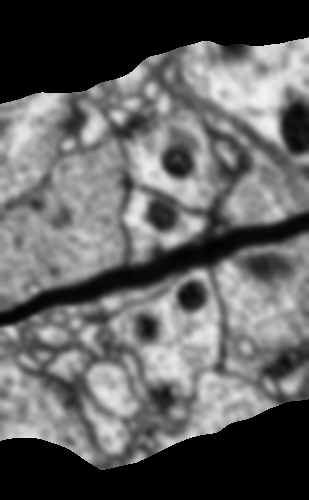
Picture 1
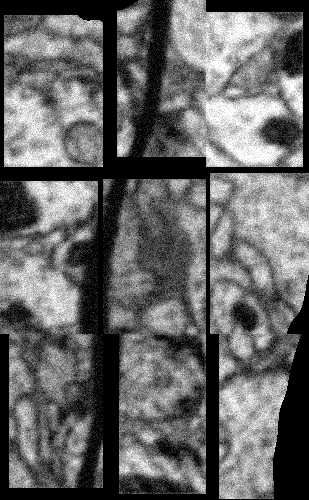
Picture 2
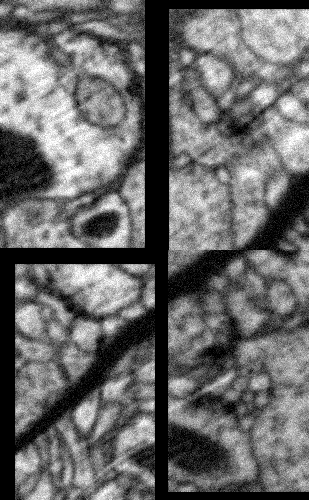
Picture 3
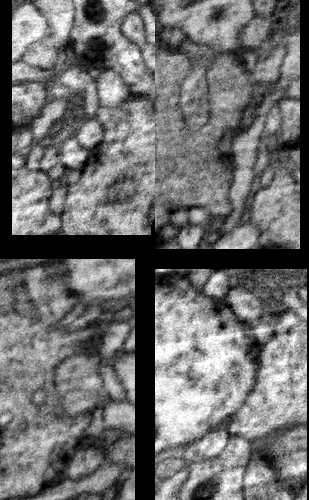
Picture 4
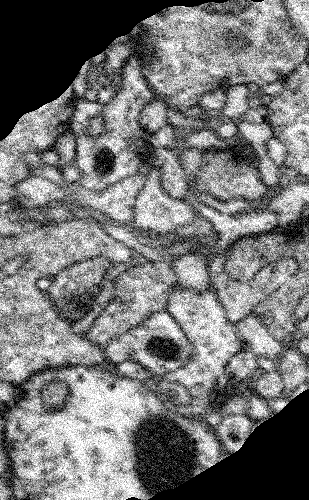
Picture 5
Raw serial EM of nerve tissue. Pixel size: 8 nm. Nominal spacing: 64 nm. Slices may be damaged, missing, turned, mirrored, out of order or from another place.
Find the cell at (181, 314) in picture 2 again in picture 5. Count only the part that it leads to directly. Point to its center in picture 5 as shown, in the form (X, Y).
(156, 210)

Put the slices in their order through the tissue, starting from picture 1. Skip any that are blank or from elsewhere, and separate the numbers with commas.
1, 4, 5, 3, 2

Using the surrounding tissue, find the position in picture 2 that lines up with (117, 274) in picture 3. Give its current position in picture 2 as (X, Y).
(71, 289)

